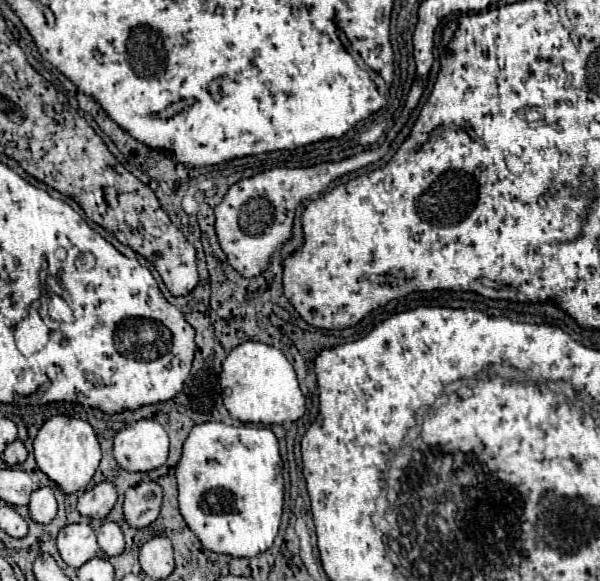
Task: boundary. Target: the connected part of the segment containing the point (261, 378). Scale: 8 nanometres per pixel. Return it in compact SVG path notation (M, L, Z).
M244 342L236 346L222 362L220 374L222 400L230 416L240 422L254 424L284 424L298 420L306 410L306 400L300 392L296 372L286 356L262 342Z

